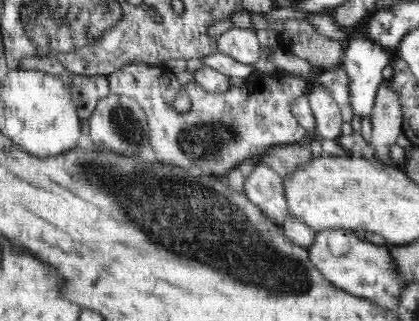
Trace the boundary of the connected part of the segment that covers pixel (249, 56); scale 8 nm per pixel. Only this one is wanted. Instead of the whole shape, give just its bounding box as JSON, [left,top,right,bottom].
[217,28,260,64]

